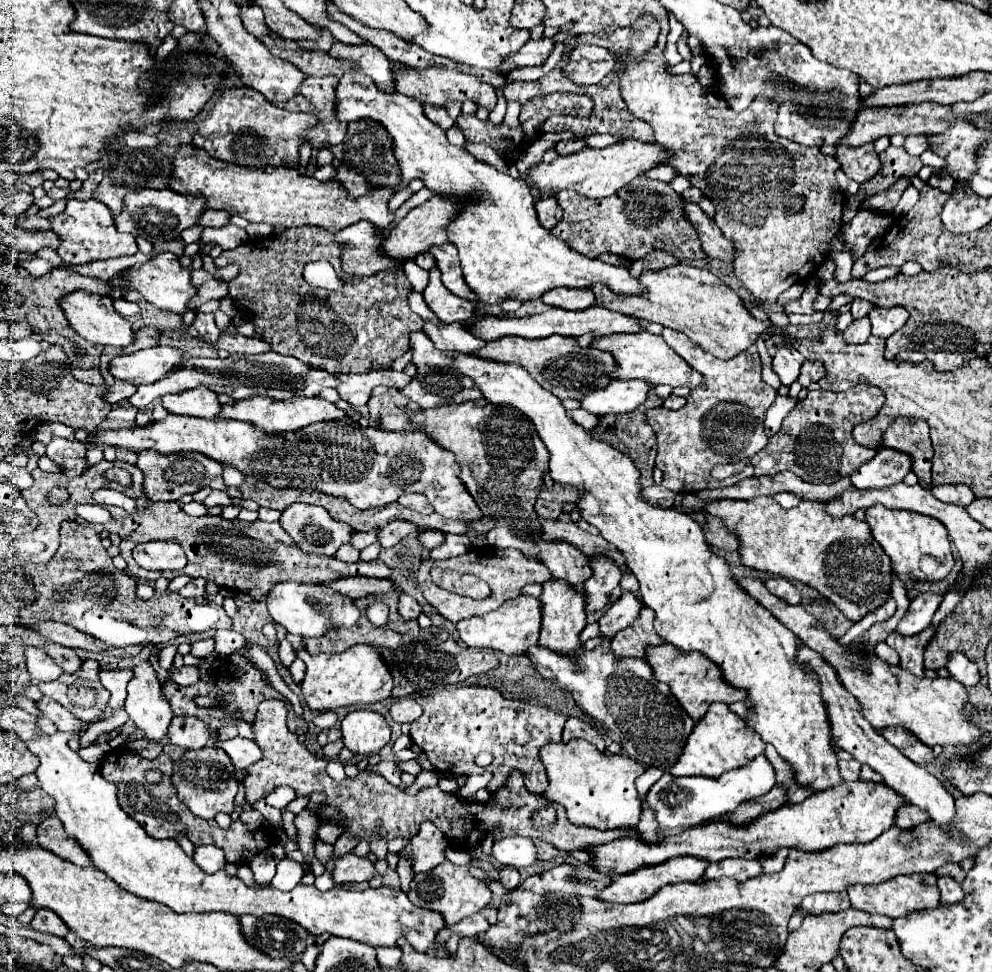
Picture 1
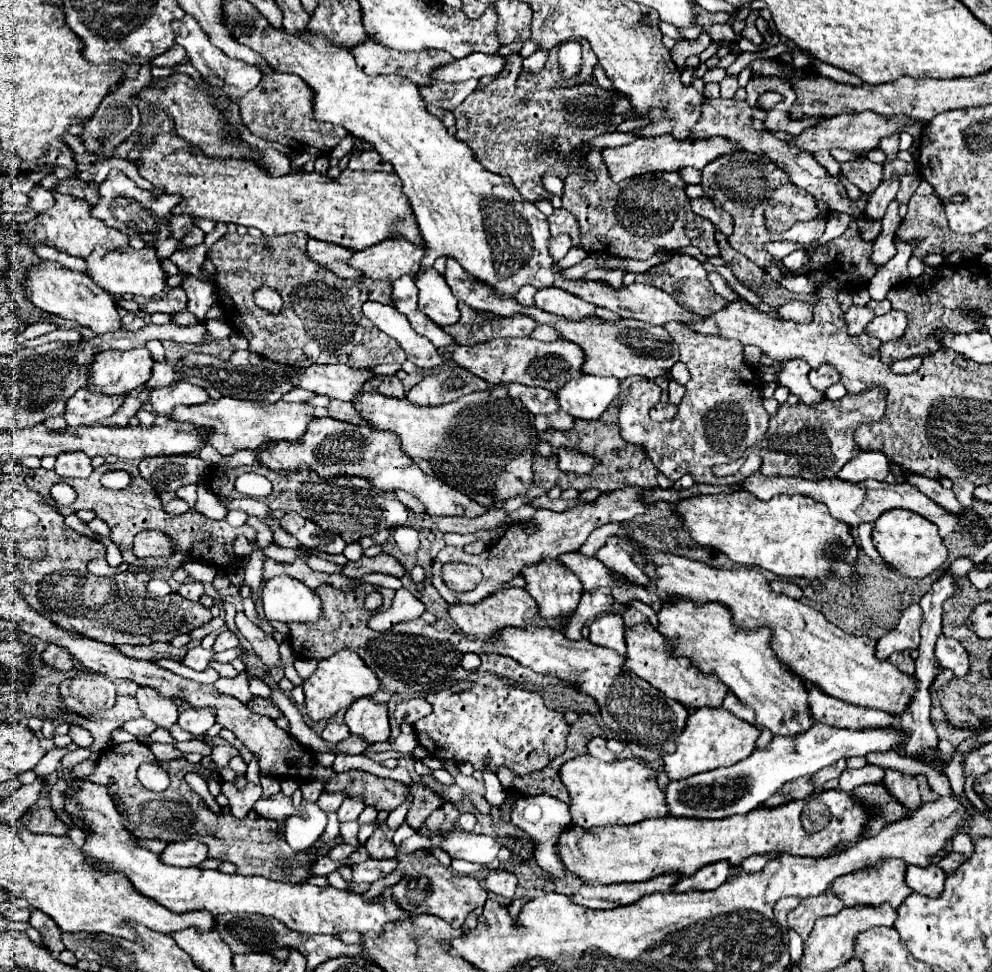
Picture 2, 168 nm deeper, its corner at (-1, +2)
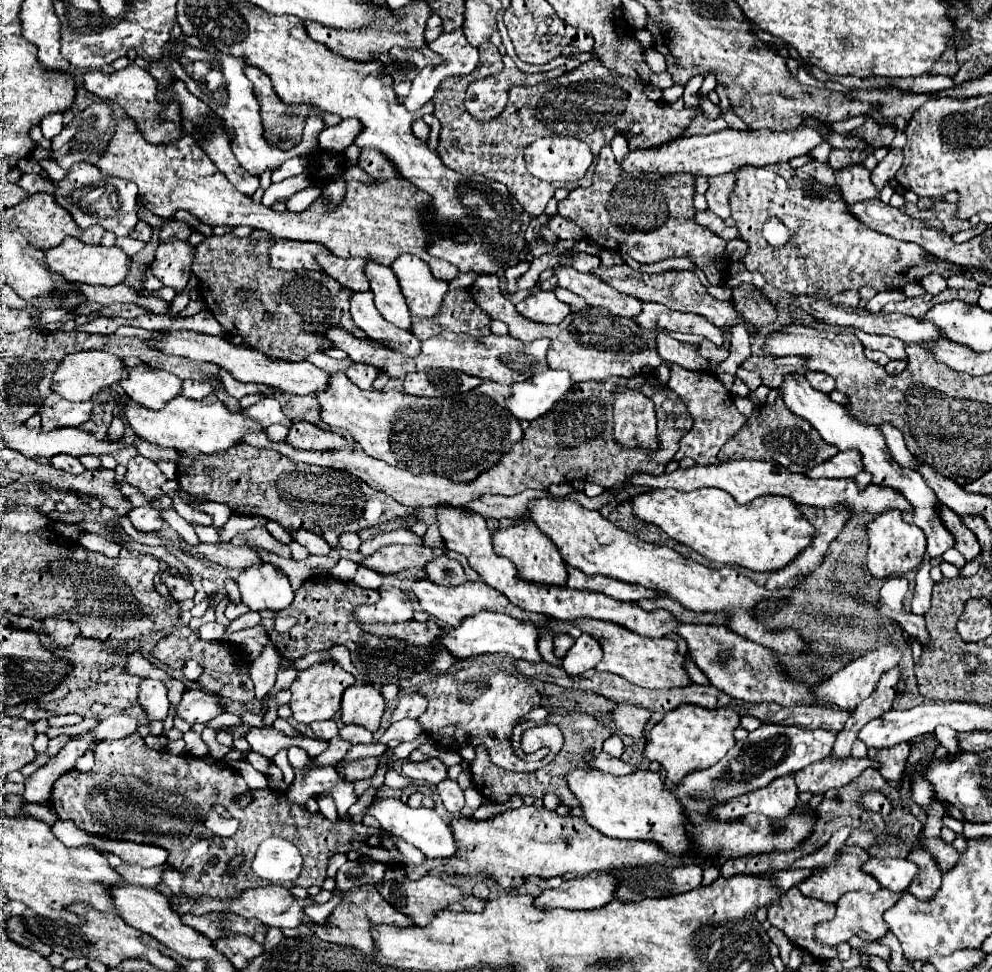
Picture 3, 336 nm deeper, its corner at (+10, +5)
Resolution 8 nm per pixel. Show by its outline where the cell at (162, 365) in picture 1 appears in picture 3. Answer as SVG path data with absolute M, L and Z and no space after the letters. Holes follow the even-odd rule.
M79 351L73 355L65 355L61 359L57 371L53 373L51 389L67 401L89 401L103 387L119 383L125 377L127 377L127 371L125 371L121 357L111 355L107 351Z

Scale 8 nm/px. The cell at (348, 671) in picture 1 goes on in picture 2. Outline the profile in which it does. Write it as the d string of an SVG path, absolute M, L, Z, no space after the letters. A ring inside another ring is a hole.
M340 650L338 654L330 656L326 660L320 660L316 672L308 680L304 680L304 694L306 694L304 706L306 706L306 714L312 720L328 720L338 710L348 708L358 698L372 696L378 690L380 690L380 680L364 664L364 660L360 656L356 656L356 652Z

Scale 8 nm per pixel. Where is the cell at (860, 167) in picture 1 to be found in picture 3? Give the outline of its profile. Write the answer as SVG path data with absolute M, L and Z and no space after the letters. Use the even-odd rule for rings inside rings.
M853 165L853 167L845 167L841 171L835 173L837 183L841 187L843 199L851 205L851 203L861 203L861 201L869 201L869 199L879 199L879 191L875 189L875 185L871 183L869 171L863 165Z

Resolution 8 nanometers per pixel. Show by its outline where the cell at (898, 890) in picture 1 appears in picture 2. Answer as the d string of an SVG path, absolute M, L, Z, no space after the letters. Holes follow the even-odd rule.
M898 858L884 860L882 866L870 866L870 868L864 868L860 872L852 872L848 876L840 876L838 880L834 880L830 890L836 892L846 906L856 906L856 904L876 906L876 904L890 902L892 908L900 908L900 904L912 894L912 890L908 888L908 884L904 880L906 868L908 868L908 864L904 864L904 860L898 860Z

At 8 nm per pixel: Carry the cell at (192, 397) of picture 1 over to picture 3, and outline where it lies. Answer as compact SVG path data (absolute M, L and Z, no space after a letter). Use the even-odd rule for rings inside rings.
M139 365L127 367L127 373L129 377L125 381L119 381L119 385L135 403L145 405L147 409L161 409L161 405L181 393L183 381L167 371Z

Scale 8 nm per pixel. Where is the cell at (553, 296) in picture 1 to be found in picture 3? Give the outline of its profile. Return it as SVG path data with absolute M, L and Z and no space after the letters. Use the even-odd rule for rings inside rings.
M539 291L537 295L529 295L521 303L515 305L517 313L521 313L529 321L537 321L543 325L561 323L569 313L569 305L561 303L553 291Z

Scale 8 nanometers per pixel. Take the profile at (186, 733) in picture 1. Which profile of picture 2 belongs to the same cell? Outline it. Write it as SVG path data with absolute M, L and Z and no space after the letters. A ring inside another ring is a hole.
M188 708L180 714L178 724L192 736L204 736L214 724L214 712L210 708Z

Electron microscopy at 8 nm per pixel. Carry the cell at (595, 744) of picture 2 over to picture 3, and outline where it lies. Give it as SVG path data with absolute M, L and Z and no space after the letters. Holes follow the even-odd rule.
M605 751L597 759L593 759L591 765L597 767L597 769L601 769L601 771L605 771L605 773L611 773L611 775L629 775L629 773L637 771L635 765L627 765L621 759L615 759L615 757L607 755Z

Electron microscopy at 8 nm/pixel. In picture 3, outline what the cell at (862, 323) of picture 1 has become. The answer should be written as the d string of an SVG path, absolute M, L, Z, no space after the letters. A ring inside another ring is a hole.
M847 289L847 291L841 291L841 293L833 295L833 299L831 299L831 301L833 301L835 305L843 303L843 305L857 307L857 303L859 303L859 291L857 291L857 289Z

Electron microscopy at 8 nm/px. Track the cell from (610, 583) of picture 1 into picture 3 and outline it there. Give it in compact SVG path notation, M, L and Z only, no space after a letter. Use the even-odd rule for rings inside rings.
M561 633L559 637L555 637L555 657L563 659L565 653L567 653L571 647L573 647L573 637L569 637L569 635L565 635L565 633Z

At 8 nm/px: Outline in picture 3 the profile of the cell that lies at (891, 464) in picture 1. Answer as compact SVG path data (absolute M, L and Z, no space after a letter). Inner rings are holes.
M843 451L837 453L835 457L823 461L821 465L815 465L813 469L809 469L805 475L811 479L817 477L831 477L831 479L853 479L857 473L863 471L861 465L861 455L857 451Z

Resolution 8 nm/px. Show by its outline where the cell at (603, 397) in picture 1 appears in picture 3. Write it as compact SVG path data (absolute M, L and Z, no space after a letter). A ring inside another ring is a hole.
M547 369L545 373L535 373L529 381L511 385L507 409L519 421L533 421L545 415L571 387L573 381L565 371Z

